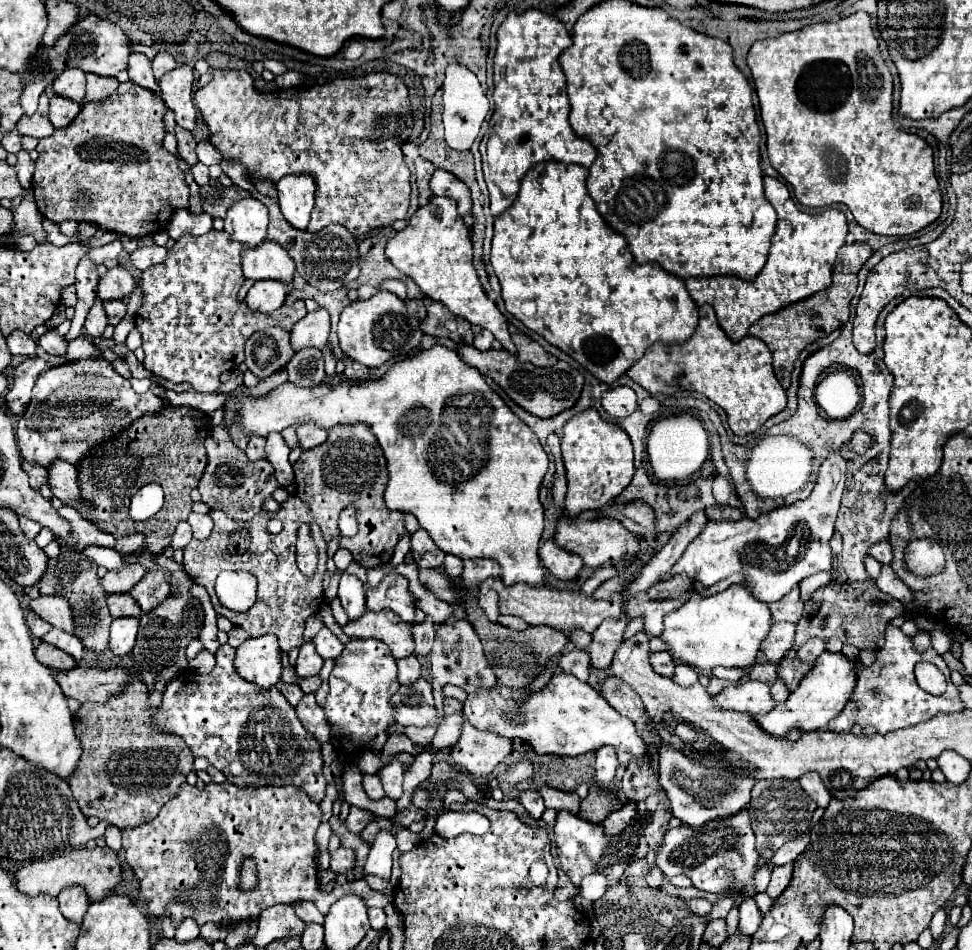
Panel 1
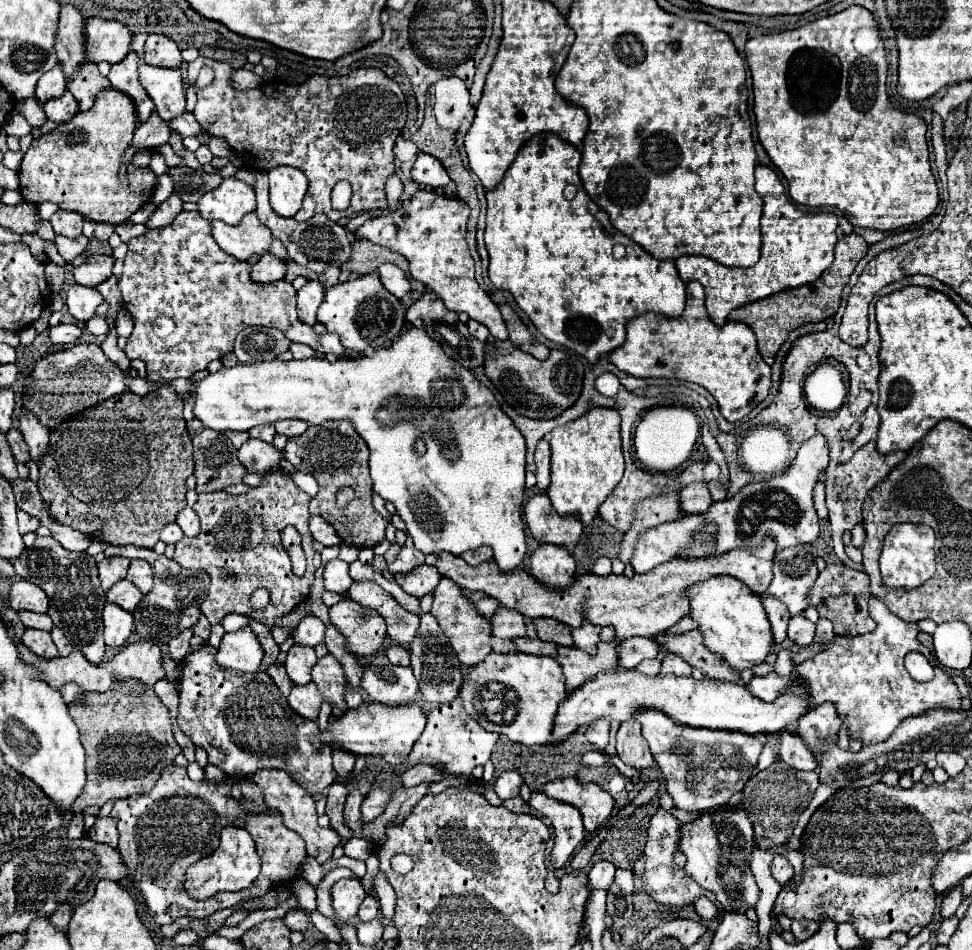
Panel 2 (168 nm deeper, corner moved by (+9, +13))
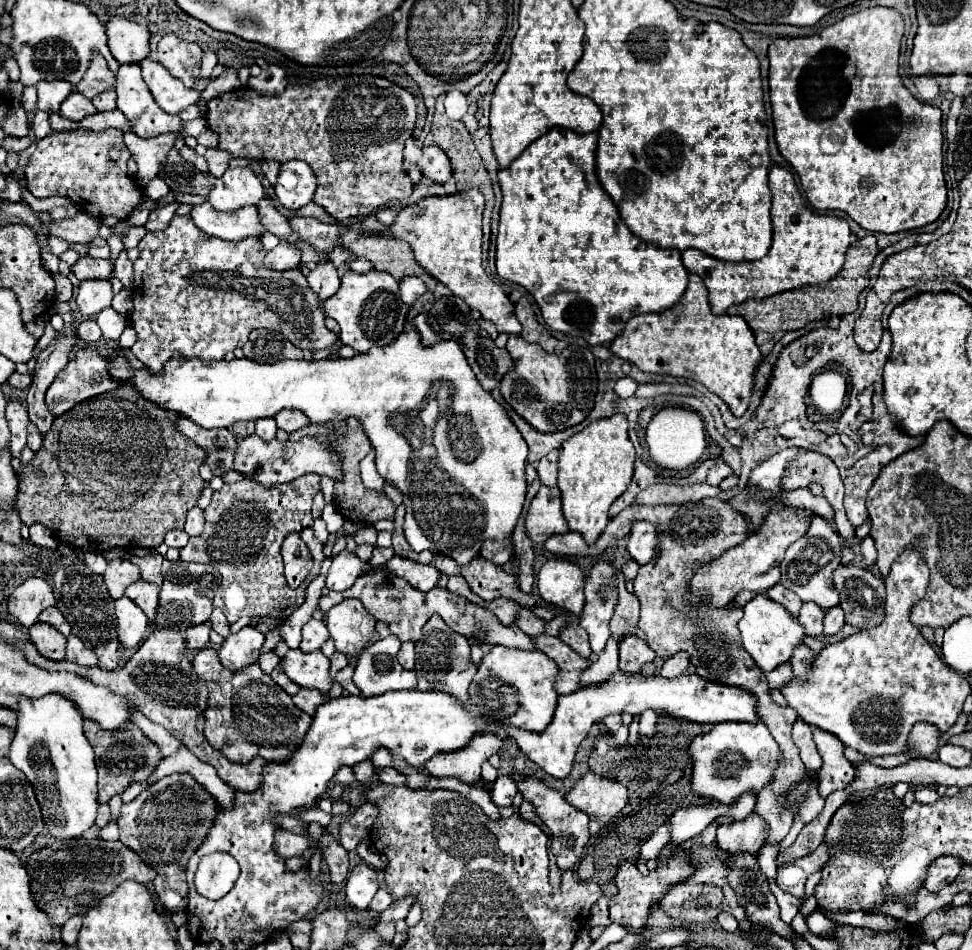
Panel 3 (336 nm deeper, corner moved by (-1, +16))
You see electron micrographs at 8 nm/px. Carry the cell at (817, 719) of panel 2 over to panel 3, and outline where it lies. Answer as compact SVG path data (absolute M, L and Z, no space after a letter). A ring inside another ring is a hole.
M813 728L813 736L817 750L823 758L823 766L819 770L819 784L821 784L821 796L825 798L835 790L845 788L853 780L855 770L851 762L843 756L843 742L835 734Z

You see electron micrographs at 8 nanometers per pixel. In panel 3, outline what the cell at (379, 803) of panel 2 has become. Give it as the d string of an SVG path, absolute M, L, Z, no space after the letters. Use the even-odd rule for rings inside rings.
M367 802L367 804L359 806L355 810L355 814L341 824L341 830L339 830L341 846L347 852L355 850L359 842L369 835L377 816L379 816L379 808L375 804Z

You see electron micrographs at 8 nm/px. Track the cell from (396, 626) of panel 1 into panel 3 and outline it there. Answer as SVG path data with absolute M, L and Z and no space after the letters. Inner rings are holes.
M347 598L327 612L327 628L337 652L359 656L375 640L375 618L355 598Z

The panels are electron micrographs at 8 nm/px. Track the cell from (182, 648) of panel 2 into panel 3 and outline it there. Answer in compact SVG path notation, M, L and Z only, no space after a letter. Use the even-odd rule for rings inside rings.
M203 622L203 624L187 628L187 632L185 632L187 648L191 648L191 650L205 648L209 642L209 632L211 632L211 622Z

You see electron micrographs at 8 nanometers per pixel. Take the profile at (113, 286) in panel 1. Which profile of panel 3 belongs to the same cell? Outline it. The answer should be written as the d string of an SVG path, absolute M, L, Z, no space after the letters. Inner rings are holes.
M79 258L77 264L71 266L73 274L83 282L83 280L111 280L113 278L113 264L111 260L103 258Z

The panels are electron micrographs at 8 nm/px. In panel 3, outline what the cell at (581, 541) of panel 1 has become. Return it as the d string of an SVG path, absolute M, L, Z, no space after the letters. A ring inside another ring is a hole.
M547 486L539 488L539 492L535 494L529 506L525 528L527 528L527 536L539 544L547 542L553 534L569 532L569 526L561 510L559 488L547 488Z

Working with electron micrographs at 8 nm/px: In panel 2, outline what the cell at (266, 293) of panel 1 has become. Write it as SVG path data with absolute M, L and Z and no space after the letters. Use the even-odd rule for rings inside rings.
M271 253L261 255L261 259L251 269L251 279L255 283L273 283L283 279L287 273L287 263Z

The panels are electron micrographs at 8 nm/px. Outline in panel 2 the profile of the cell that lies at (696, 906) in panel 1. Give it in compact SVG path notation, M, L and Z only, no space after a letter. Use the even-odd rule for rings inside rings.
M699 897L695 903L695 911L701 919L715 919L719 915L719 909L707 899L707 897Z

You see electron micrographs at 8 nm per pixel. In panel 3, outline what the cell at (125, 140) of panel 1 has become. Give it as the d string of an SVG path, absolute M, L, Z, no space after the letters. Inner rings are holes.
M107 128L103 132L93 130L73 130L73 132L51 132L47 138L37 142L37 150L33 152L27 168L25 168L25 180L27 188L35 198L49 198L49 196L65 196L69 198L79 210L87 212L93 218L119 218L127 220L131 212L143 202L143 188L137 184L133 176L127 174L127 160L129 150L123 142L123 130L119 128ZM117 150L119 156L113 160L109 152Z

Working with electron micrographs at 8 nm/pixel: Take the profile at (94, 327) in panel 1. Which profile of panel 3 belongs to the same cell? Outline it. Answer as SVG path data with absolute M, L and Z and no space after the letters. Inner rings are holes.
M89 280L89 282L81 282L75 304L85 318L93 318L101 310L111 306L111 298L113 292L109 280L95 280L95 282Z

